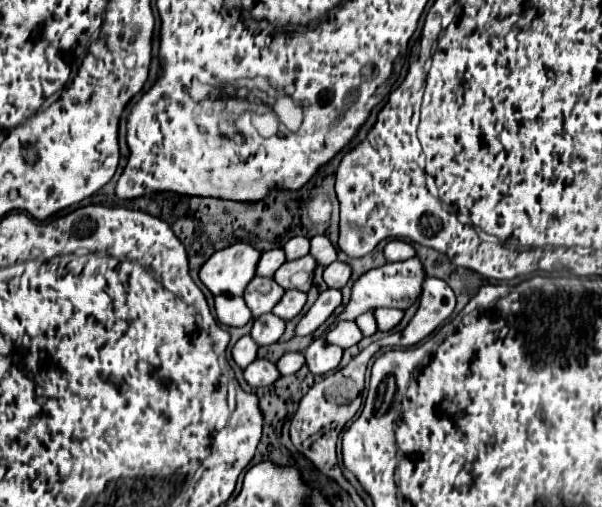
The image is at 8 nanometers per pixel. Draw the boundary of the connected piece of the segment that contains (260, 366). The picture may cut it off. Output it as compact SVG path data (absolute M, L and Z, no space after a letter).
M255 359L243 371L243 379L251 387L265 387L265 385L271 385L271 383L275 383L279 379L279 371L277 371L275 363L267 361L267 359Z

